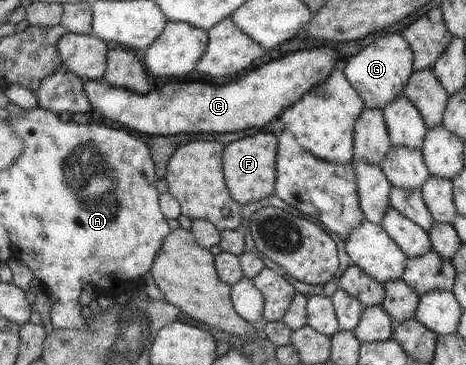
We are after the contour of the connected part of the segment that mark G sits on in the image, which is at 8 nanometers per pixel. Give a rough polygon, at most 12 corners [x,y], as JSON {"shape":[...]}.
{"shape":[[401,32],[378,36],[345,59],[365,108],[404,93],[413,51]]}

